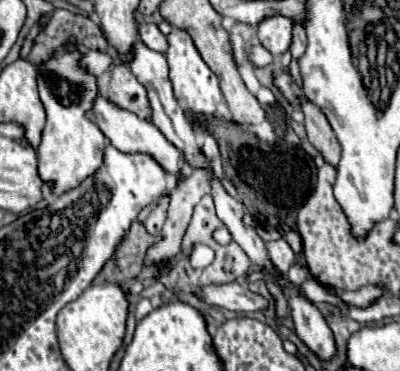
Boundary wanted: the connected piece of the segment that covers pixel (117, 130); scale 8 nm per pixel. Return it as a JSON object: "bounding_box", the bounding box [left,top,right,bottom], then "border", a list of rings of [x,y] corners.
{"bounding_box":[85,93,181,177],"border":[[[101,93],[97,95],[97,99],[93,101],[93,107],[89,109],[89,113],[85,113],[85,117],[89,117],[89,121],[93,121],[101,131],[103,135],[109,139],[109,143],[113,147],[117,147],[121,153],[149,153],[155,157],[155,161],[171,175],[179,177],[179,159],[181,159],[181,153],[177,147],[173,147],[165,137],[163,133],[151,123],[151,121],[145,121],[145,119],[139,119],[135,113],[129,113],[125,109],[117,109],[117,105],[113,105],[109,99],[105,99]]]}

